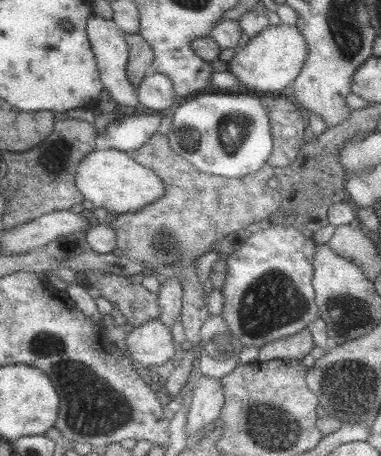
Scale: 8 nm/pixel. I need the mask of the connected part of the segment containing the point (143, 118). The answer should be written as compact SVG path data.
M139 110L135 116L125 116L123 119L115 120L112 124L108 124L105 134L100 134L108 141L108 146L112 149L129 153L142 147L156 132L158 126L162 122L162 114L156 112L148 112Z

